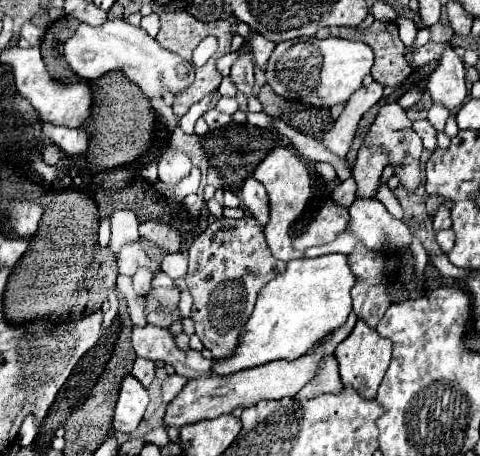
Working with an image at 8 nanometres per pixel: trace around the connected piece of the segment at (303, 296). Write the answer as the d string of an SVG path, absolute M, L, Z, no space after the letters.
M331 253L313 259L293 259L287 263L285 271L269 281L257 295L255 309L243 331L235 355L217 359L213 363L213 373L227 377L243 369L253 369L277 359L297 359L319 343L327 333L335 331L347 321L351 311L351 287L355 285L355 275L347 265L347 255Z

